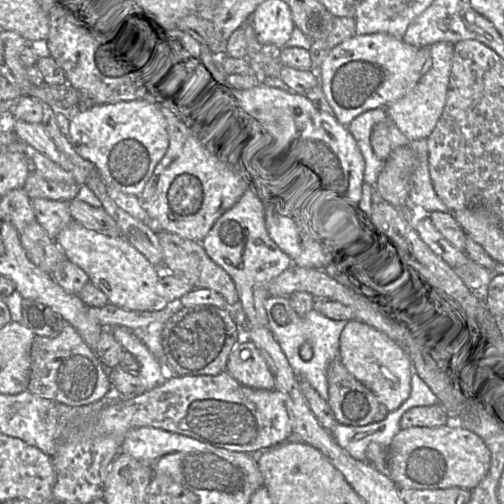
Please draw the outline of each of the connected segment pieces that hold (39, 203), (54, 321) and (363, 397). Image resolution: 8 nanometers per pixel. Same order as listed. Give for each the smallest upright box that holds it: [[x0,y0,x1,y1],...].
[[31,198,74,241],[22,299,67,338],[327,358,389,426]]

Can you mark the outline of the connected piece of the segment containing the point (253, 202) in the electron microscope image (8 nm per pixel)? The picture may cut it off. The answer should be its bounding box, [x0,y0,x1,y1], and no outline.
[201,186,292,327]

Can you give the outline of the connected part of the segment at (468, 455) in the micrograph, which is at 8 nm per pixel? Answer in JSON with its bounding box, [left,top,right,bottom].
[386,423,490,490]

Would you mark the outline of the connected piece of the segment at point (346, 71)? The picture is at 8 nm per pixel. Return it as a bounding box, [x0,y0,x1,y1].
[319,35,430,128]

